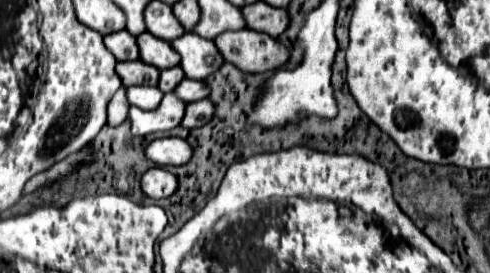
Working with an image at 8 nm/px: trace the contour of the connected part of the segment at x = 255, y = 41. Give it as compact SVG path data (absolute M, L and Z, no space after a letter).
M251 29L225 31L213 41L223 59L237 65L245 73L263 73L277 69L289 57L287 49L279 45L277 39Z

